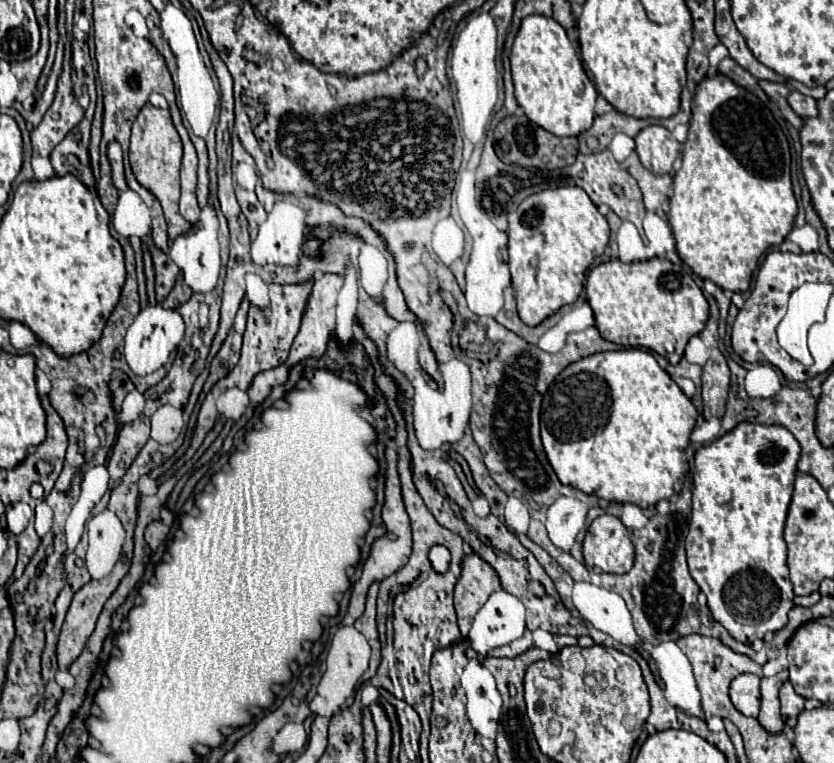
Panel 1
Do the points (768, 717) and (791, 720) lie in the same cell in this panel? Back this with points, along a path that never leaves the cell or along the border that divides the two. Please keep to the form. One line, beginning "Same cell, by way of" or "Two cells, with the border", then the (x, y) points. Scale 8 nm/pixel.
Two cells, with the border (787, 729), (786, 724), (783, 722), (780, 713), (779, 690), (781, 689), (783, 682), (786, 682), (789, 679)

